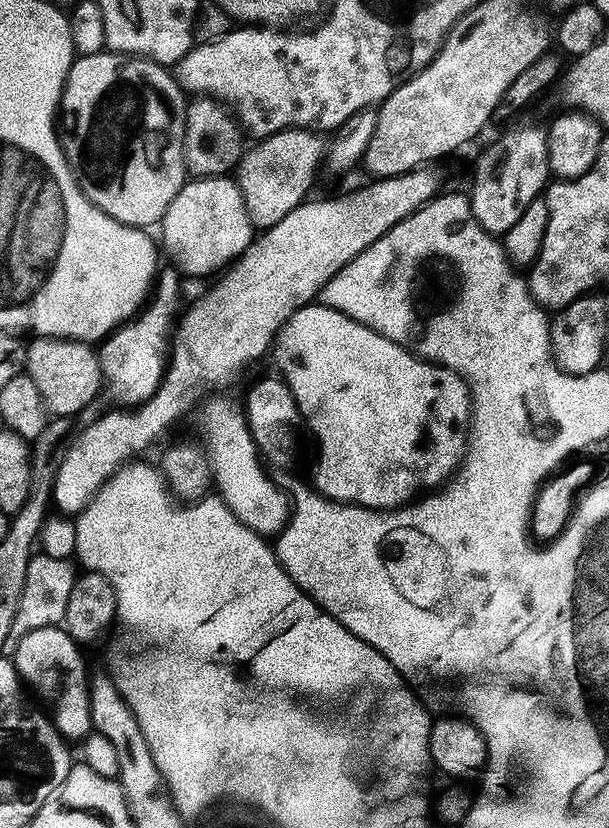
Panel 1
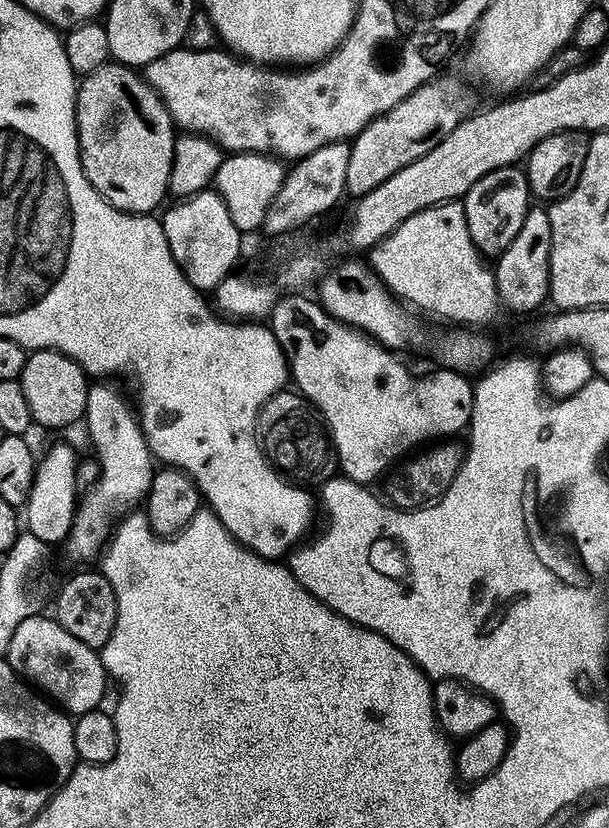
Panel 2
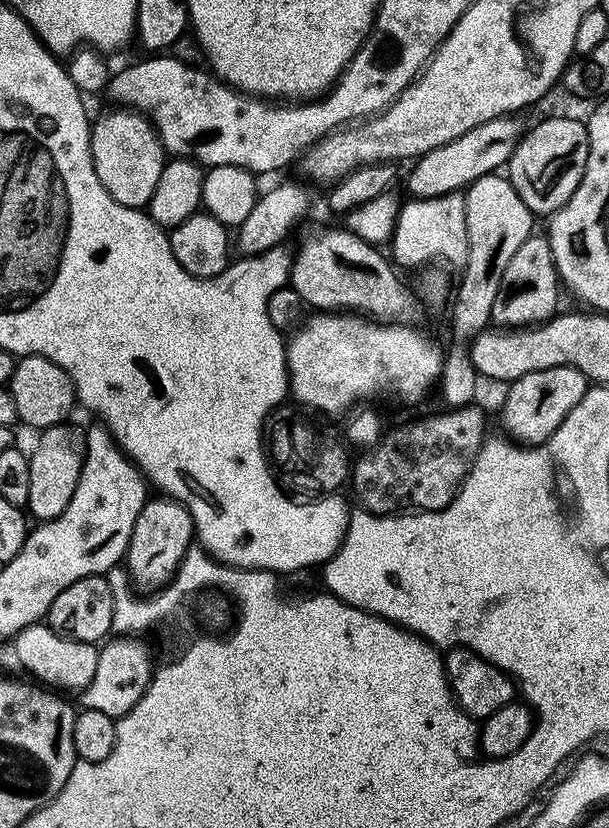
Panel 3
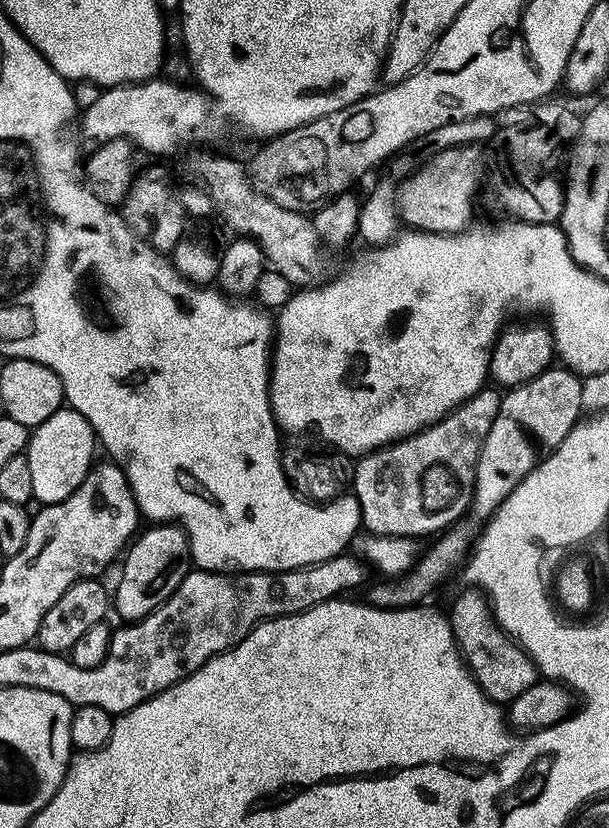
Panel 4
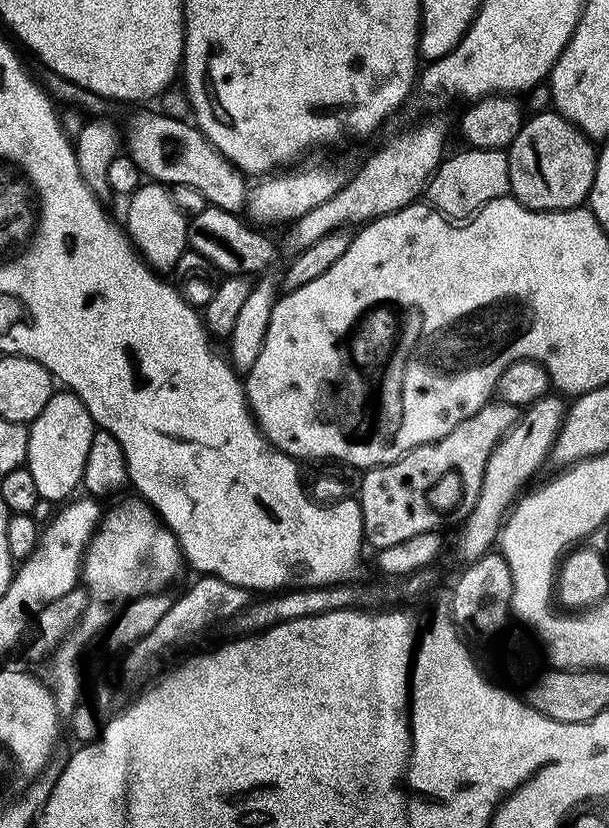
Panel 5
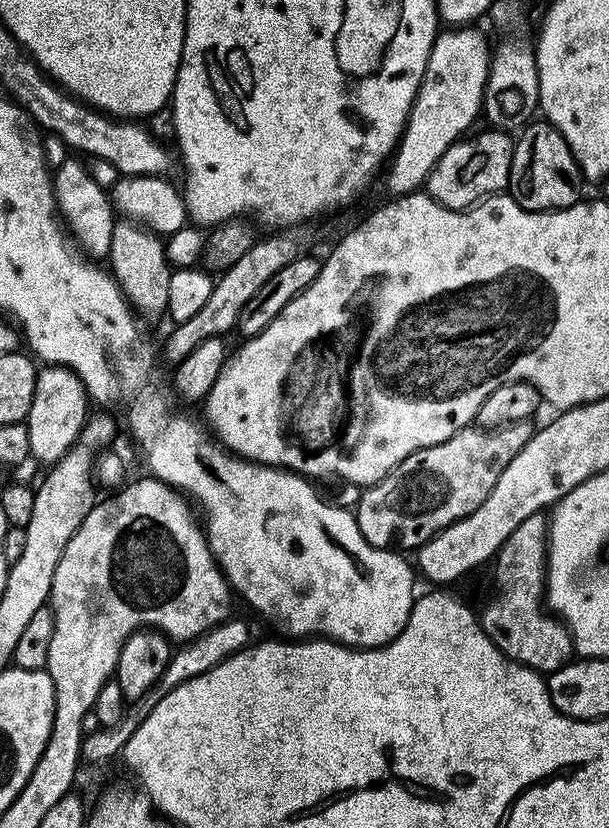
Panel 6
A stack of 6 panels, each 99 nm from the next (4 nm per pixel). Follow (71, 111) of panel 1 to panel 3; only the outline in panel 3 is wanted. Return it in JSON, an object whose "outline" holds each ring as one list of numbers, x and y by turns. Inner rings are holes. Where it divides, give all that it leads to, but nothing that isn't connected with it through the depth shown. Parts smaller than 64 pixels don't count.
{"outline":[[116,110,120,112,104,112,91,121,92,125,92,157,94,170,98,174,98,182,106,186,106,190,127,208,143,209,150,202,150,194,154,194,154,186,158,186,158,178,166,163,164,144,151,120,141,116,135,110]]}

